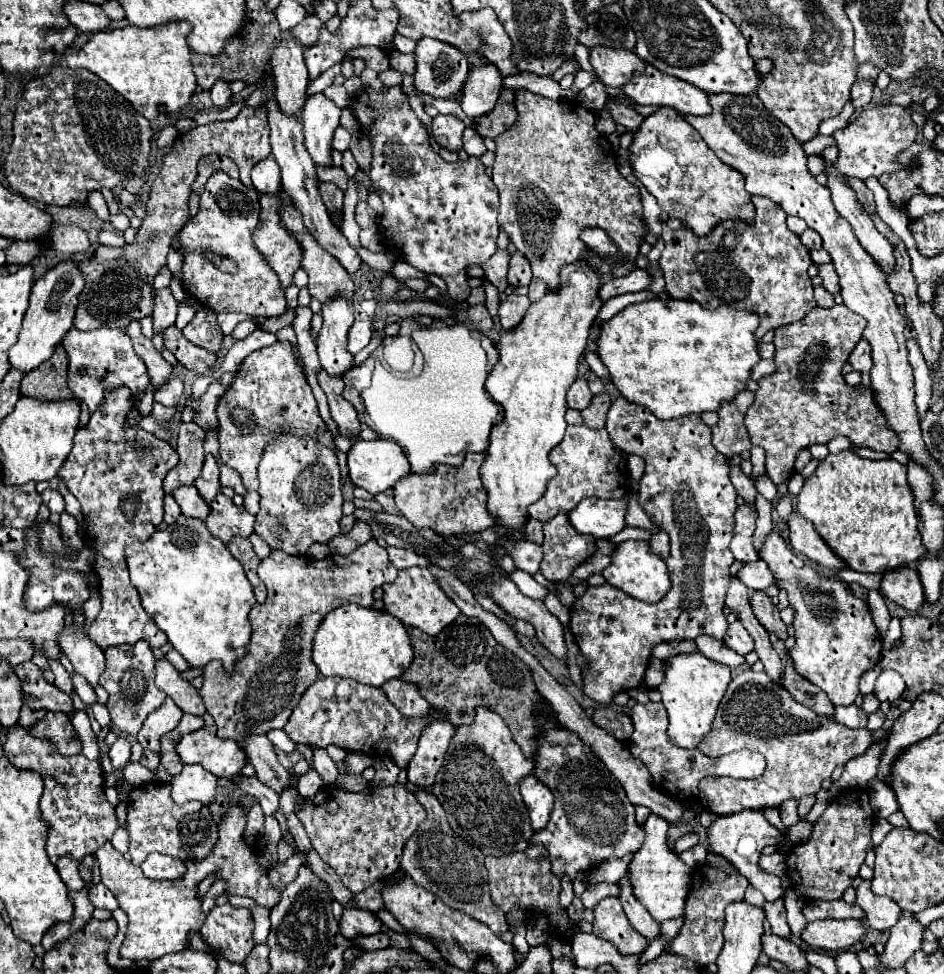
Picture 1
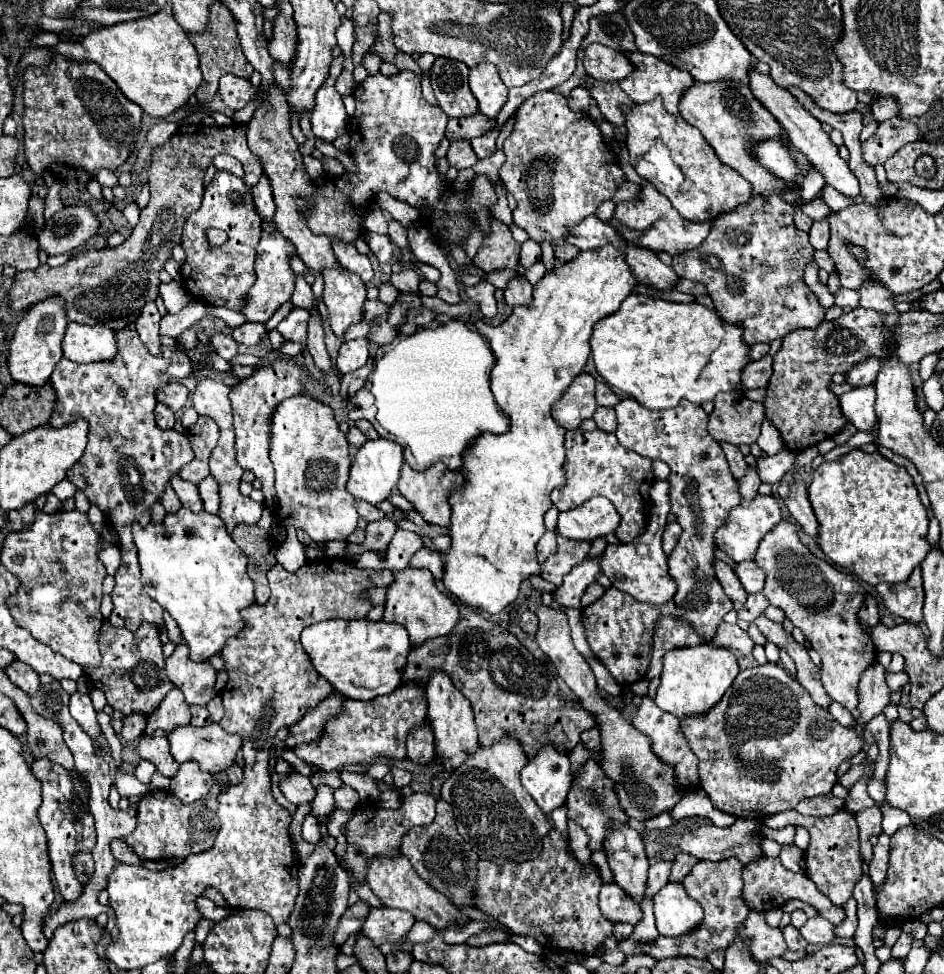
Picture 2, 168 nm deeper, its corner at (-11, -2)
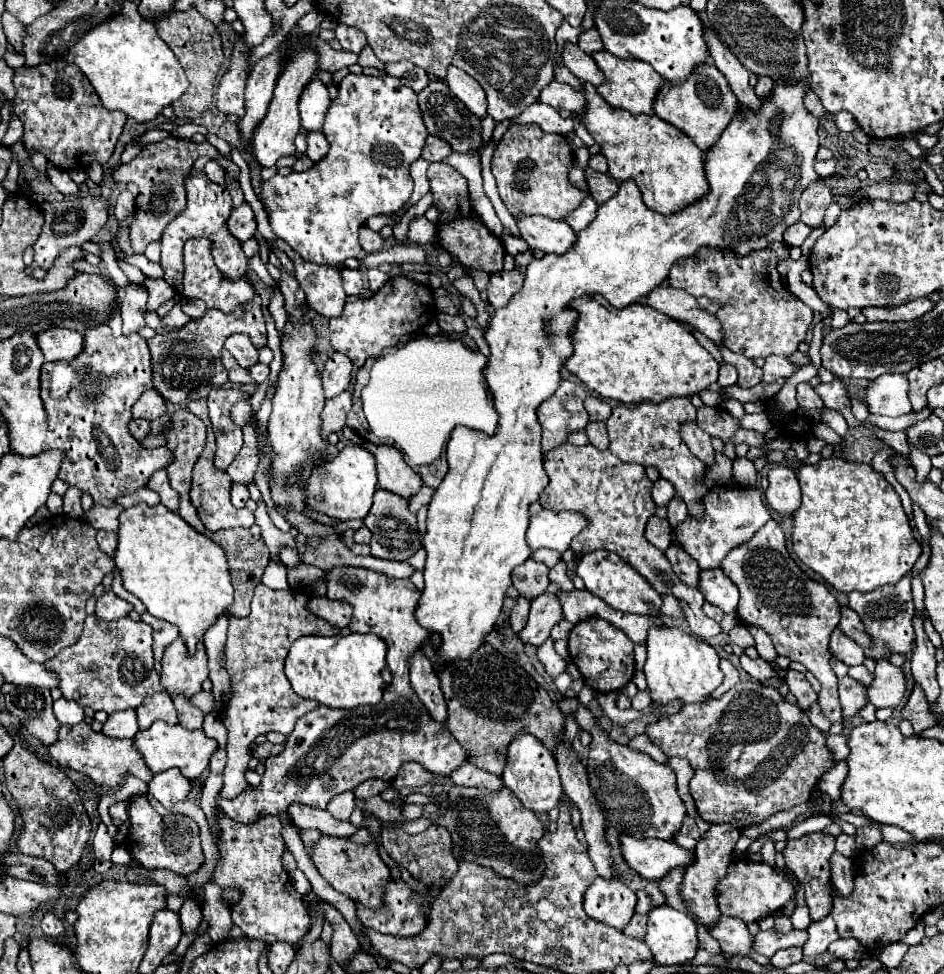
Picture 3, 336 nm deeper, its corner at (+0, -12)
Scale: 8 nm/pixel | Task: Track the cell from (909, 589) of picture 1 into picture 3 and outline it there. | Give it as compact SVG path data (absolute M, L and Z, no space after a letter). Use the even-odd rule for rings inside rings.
M903 576L897 584L893 586L885 586L885 588L877 588L869 594L861 594L861 592L851 592L849 594L849 606L861 616L865 630L875 638L875 648L865 652L867 658L877 660L887 646L893 648L897 654L907 654L913 648L913 626L911 626L911 618L915 612L913 606L913 596L911 596L911 582L909 576Z

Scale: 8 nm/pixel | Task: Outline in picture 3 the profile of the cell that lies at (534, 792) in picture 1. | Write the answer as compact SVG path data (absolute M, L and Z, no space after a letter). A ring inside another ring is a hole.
M529 734L517 736L517 740L513 740L513 744L509 744L503 782L507 788L511 788L515 792L515 796L521 800L521 804L535 814L543 814L543 812L549 812L551 808L555 808L563 794L555 756L535 736L529 736Z

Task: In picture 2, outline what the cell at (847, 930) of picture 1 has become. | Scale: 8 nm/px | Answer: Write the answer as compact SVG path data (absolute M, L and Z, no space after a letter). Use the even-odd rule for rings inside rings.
M814 916L808 918L808 922L800 928L800 934L804 936L804 940L808 944L816 944L816 946L828 946L834 942L834 924L830 924L828 920Z

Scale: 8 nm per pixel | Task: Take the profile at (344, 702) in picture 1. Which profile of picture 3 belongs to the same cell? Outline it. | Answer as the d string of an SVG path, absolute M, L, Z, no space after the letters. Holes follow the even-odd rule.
M265 742L265 744L253 748L253 756L259 758L259 760L267 760L267 758L271 758L271 756L281 754L283 748L285 748L283 744L277 744L277 746L275 746L275 744L271 744L271 742Z

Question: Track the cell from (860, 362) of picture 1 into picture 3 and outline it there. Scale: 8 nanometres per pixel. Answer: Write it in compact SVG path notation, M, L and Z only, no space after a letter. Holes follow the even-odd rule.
M835 378L829 384L819 384L815 390L817 390L817 394L821 396L821 400L823 400L823 404L827 408L835 408L837 412L841 412L845 416L848 426L855 428L855 426L861 424L859 420L855 420L855 416L851 412L851 400L849 400L847 382L843 382L841 378Z

